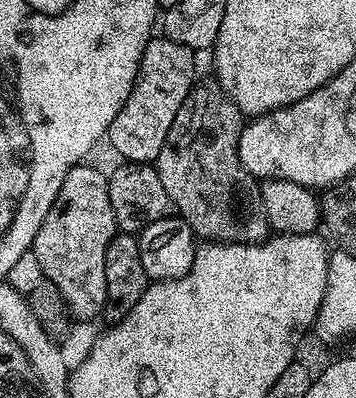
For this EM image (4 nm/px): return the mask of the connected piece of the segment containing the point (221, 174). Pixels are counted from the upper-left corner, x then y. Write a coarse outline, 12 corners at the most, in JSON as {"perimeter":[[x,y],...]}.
{"perimeter":[[197,79],[158,178],[201,241],[269,239],[241,110]]}

